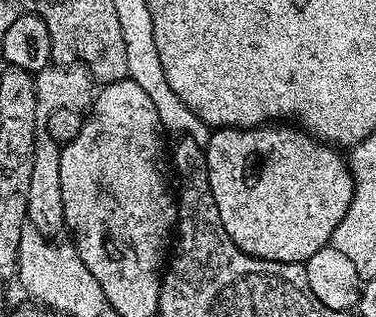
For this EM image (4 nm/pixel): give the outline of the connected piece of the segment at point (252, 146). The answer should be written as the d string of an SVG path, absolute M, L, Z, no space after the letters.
M261 126L258 128L217 128L208 140L206 151L210 190L214 194L214 202L218 202L218 214L222 214L222 226L226 226L226 234L230 234L232 241L246 254L263 260L277 260L285 266L300 266L311 256L318 254L318 250L329 247L334 230L338 222L342 222L352 197L352 174L348 170L345 157L335 147L317 142L307 132L297 130L292 126Z

